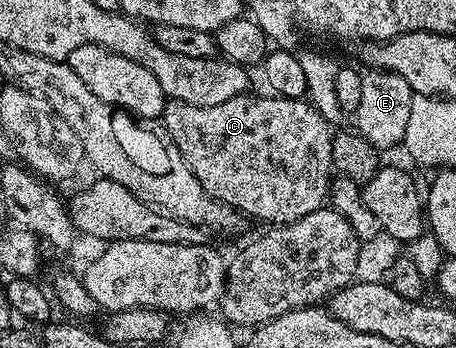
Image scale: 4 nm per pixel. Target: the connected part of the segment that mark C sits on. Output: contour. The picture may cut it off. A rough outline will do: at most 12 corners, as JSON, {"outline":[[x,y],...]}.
{"outline":[[307,99],[168,100],[202,190],[268,226],[330,196],[333,129]]}

